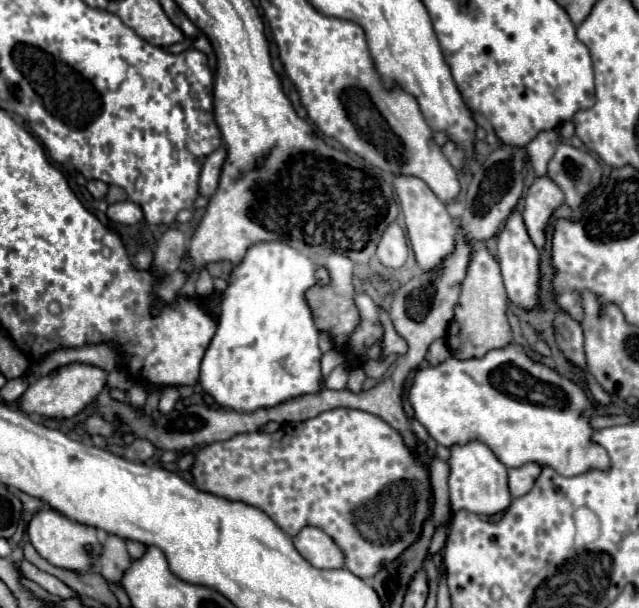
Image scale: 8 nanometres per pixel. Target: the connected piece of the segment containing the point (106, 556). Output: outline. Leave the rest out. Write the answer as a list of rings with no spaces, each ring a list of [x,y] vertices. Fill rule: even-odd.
[[[108,535],[102,555],[98,557],[98,571],[104,575],[104,579],[118,583],[122,573],[128,569],[128,565],[130,565],[130,555],[126,551],[124,539]]]

